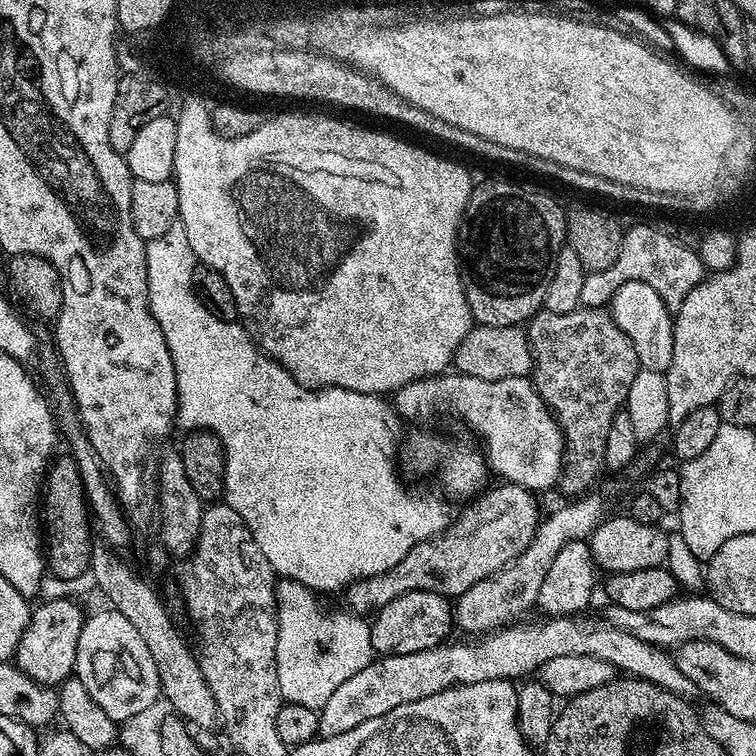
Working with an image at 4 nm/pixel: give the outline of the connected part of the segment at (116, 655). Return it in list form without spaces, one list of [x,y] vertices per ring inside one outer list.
[[[115,610],[96,612],[85,619],[82,634],[78,638],[78,654],[74,674],[90,690],[90,698],[110,718],[123,722],[131,715],[141,713],[146,707],[161,699],[158,666],[146,647],[146,641],[127,618]]]

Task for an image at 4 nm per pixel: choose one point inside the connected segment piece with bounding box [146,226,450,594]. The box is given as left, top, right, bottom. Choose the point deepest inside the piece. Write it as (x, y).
(312, 472)

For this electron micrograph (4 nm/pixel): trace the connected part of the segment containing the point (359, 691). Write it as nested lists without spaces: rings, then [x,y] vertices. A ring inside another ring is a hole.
[[[559,616],[545,619],[545,624],[540,626],[506,626],[485,635],[479,639],[482,641],[478,644],[445,642],[440,647],[425,652],[373,659],[371,664],[358,670],[354,678],[346,678],[346,682],[342,682],[342,686],[338,686],[338,690],[334,690],[334,694],[330,694],[330,698],[324,701],[319,713],[319,735],[327,738],[346,734],[346,730],[360,728],[382,714],[390,714],[394,706],[418,702],[418,698],[430,698],[430,694],[438,694],[456,684],[507,680],[524,676],[527,672],[535,673],[546,662],[550,662],[550,658],[566,658],[566,654],[586,654],[602,658],[602,662],[610,662],[629,677],[648,680],[675,696],[692,698],[697,695],[694,682],[690,682],[690,678],[686,678],[682,670],[678,670],[675,655],[671,651],[657,648],[650,642],[642,642],[642,638],[634,638],[634,634],[626,634],[603,622],[594,624],[580,619],[584,618]]]

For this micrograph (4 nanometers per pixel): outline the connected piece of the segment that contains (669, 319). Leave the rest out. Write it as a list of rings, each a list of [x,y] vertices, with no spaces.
[[[631,280],[620,287],[610,301],[610,315],[622,334],[628,336],[637,351],[641,369],[649,368],[655,372],[667,372],[670,358],[674,350],[672,337],[673,313],[668,312],[669,305],[665,297],[654,286],[646,286],[646,282]]]

